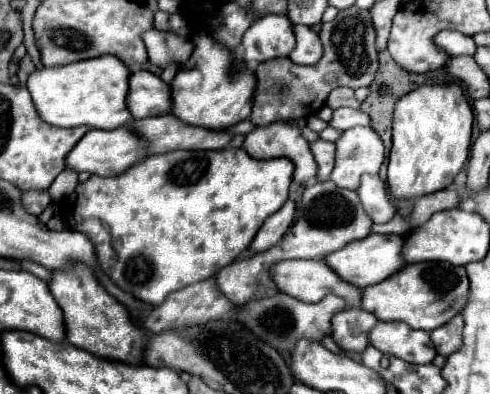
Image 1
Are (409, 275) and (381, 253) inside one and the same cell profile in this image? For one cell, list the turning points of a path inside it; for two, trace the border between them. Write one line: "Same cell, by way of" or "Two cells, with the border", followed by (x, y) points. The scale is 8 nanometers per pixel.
Two cells, with the border (363, 289), (372, 286), (372, 284), (383, 282), (387, 277), (390, 278), (391, 275), (402, 270), (407, 264)

